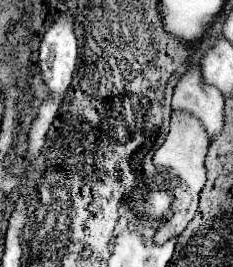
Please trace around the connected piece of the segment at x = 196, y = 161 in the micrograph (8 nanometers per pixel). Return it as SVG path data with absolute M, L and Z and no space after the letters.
M172 116L170 132L168 132L164 144L154 154L154 166L164 168L172 176L176 176L180 186L176 186L176 190L174 190L172 216L162 222L162 226L158 228L158 232L154 236L156 244L164 244L168 238L180 234L188 226L188 222L194 218L194 212L198 208L198 194L206 182L204 158L208 152L208 144L210 144L210 140L206 138L206 130L202 128L202 124L198 124L198 120L194 120L194 116Z

